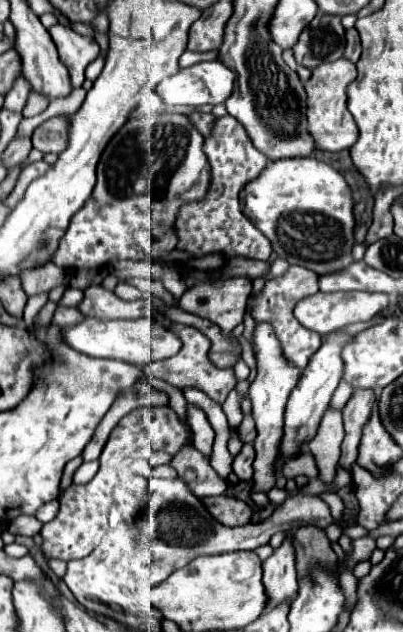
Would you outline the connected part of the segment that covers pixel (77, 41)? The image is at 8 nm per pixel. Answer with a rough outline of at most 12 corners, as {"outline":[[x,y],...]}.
{"outline":[[58,23],[48,33],[72,87],[82,87],[84,69],[100,55],[92,37]]}

